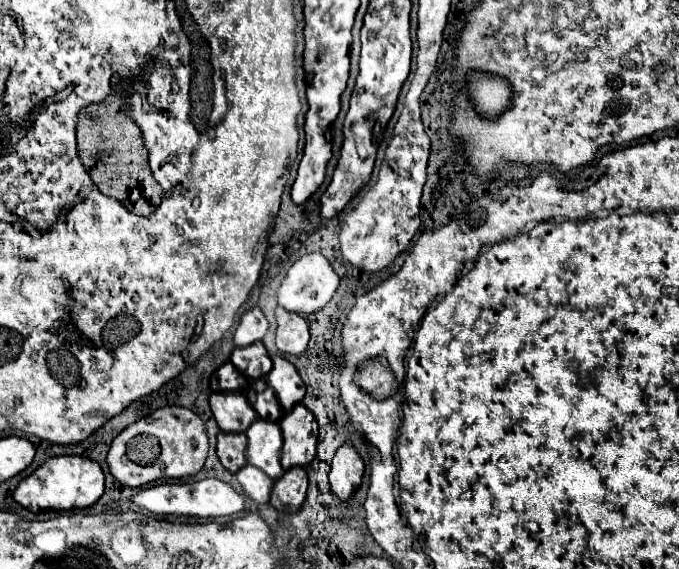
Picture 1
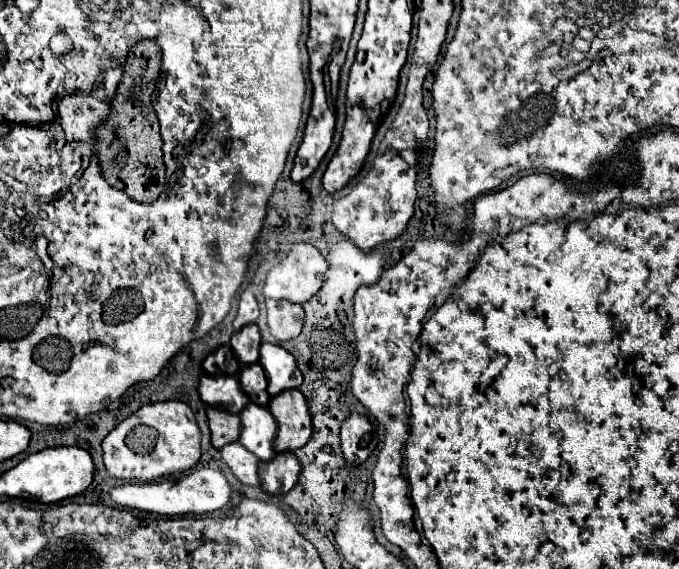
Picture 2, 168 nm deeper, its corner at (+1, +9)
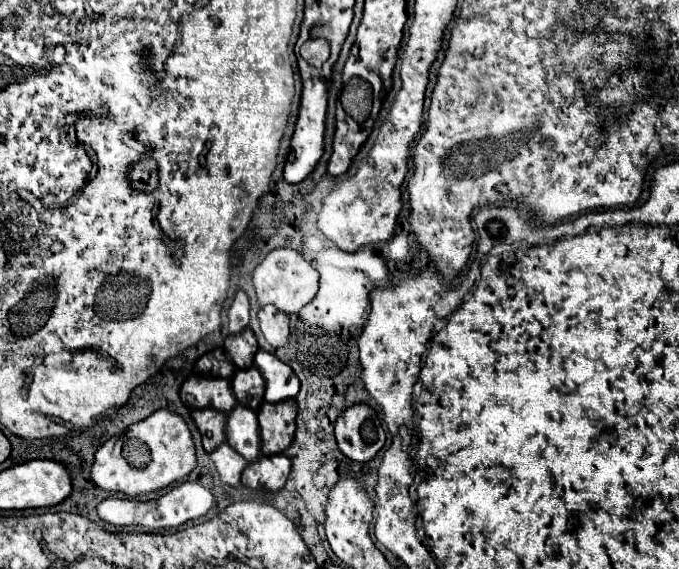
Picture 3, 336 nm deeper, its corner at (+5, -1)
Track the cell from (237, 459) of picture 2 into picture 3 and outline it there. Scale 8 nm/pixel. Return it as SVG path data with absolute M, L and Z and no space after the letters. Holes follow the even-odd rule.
M227 442L217 446L209 456L215 462L217 472L219 472L221 480L225 484L229 484L229 486L239 486L241 484L239 478L241 478L241 472L245 470L245 466L247 466L247 460L243 460Z

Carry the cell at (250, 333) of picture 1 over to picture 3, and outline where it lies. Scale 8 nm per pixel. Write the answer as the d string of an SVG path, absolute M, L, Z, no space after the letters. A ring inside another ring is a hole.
M243 290L235 292L235 300L229 308L229 332L239 332L249 324L249 300Z

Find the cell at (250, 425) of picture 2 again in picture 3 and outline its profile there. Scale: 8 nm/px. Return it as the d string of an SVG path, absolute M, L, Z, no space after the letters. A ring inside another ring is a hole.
M235 406L227 414L225 424L225 436L227 442L247 460L253 462L261 454L261 438L259 438L259 424L257 414L253 410L247 410L245 406Z

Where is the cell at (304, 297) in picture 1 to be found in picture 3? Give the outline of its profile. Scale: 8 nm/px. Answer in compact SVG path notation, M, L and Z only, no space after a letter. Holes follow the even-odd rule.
M275 248L271 250L265 260L255 268L253 272L253 288L257 294L257 302L263 304L273 304L277 310L285 314L299 312L311 298L315 296L317 290L317 270L303 260L303 256L291 248Z

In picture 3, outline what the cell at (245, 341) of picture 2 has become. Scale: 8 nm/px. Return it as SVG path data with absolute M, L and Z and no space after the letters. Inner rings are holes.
M245 328L245 330L241 330L239 334L229 334L229 336L225 338L225 350L227 350L229 358L233 360L233 364L235 364L237 368L253 366L255 352L259 350L253 330L251 330L251 328Z

